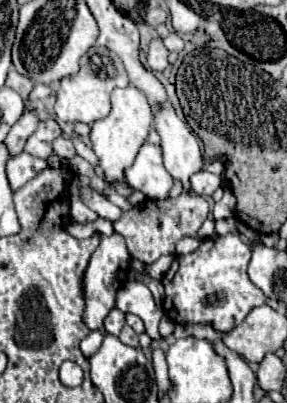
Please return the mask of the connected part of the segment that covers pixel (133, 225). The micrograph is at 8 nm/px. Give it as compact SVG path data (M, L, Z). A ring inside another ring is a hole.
M180 194L178 198L164 200L144 200L136 204L130 212L124 212L122 218L114 222L114 230L126 238L132 258L142 260L144 264L152 264L162 254L172 254L180 238L196 236L202 222L208 218L208 212L208 202L196 194Z

